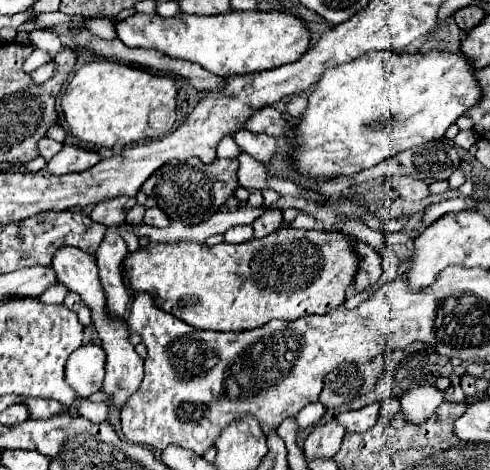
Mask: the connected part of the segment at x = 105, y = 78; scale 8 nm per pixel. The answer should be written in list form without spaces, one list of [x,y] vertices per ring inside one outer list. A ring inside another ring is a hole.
[[[94,60],[78,68],[62,96],[62,112],[70,132],[92,148],[134,144],[144,138],[166,136],[176,122],[176,80],[136,66]]]

